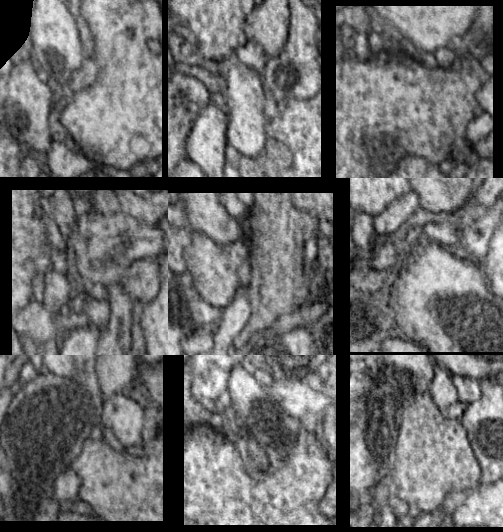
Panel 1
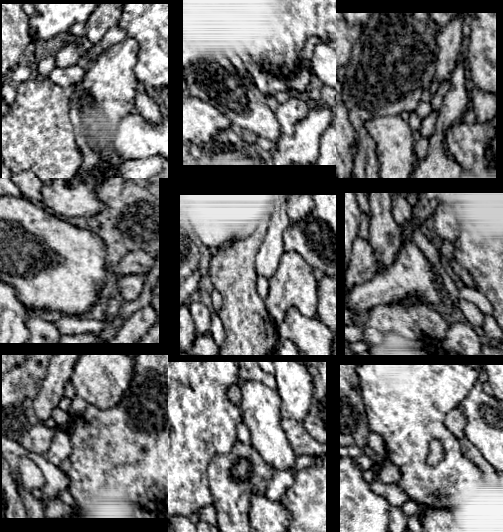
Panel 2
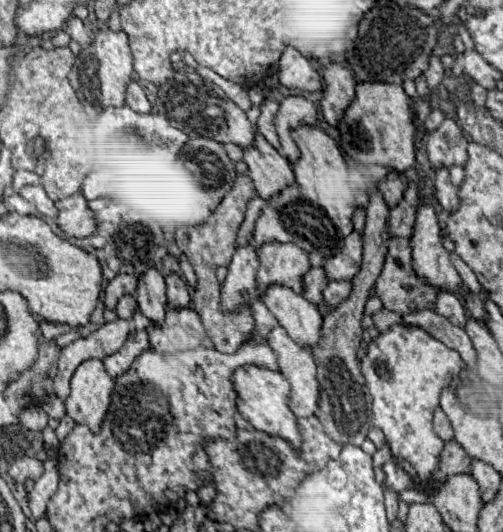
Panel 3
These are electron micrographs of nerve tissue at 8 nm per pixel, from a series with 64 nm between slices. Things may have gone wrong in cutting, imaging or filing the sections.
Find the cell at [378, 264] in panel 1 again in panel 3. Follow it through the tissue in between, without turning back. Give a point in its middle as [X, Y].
[127, 307]

